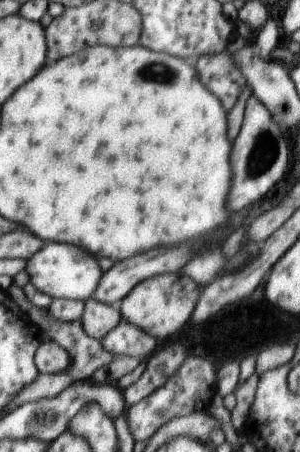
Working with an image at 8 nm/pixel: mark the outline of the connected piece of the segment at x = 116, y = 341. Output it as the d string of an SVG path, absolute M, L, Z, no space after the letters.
M121 320L121 323L102 340L102 344L115 356L131 356L148 360L157 349L158 340L139 326Z

